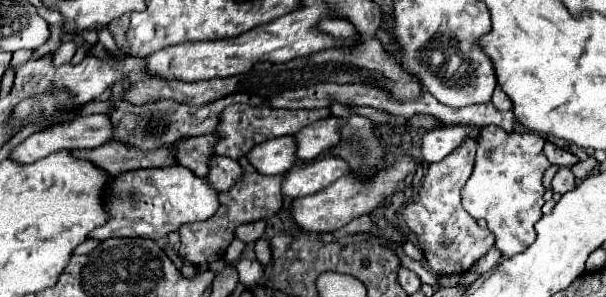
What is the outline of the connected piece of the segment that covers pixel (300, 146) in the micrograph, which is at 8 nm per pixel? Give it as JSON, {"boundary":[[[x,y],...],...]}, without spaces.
{"boundary":[[[326,117],[320,119],[298,133],[294,133],[296,141],[296,159],[302,161],[314,161],[320,153],[324,153],[328,147],[332,147],[336,141],[340,141],[340,119]]]}

